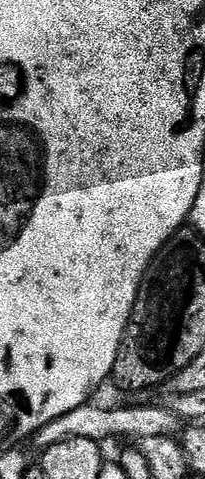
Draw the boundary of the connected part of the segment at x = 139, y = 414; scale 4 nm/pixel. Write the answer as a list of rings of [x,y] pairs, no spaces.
[[[87,403],[61,416],[58,420],[48,423],[36,435],[39,448],[46,448],[63,442],[66,438],[92,439],[99,443],[106,443],[109,437],[135,437],[137,442],[153,437],[168,437],[177,434],[183,428],[184,422],[177,417],[169,407],[160,409],[156,405],[130,405],[127,409],[105,409],[102,405]]]

